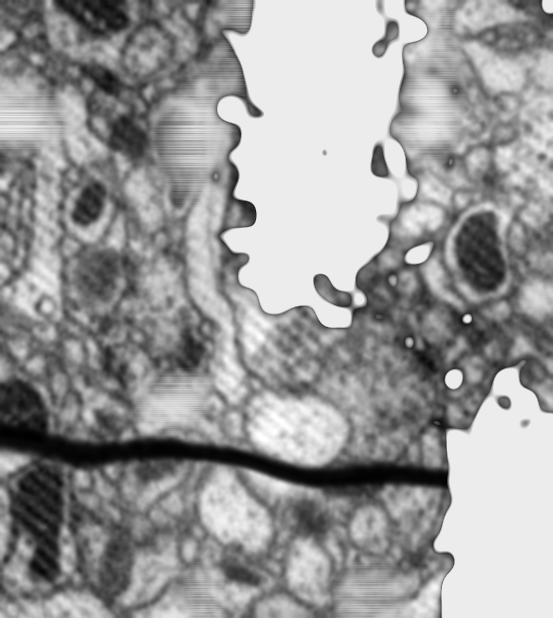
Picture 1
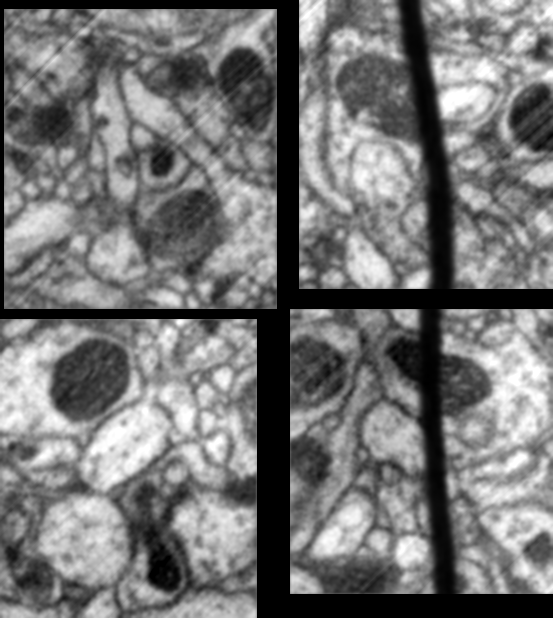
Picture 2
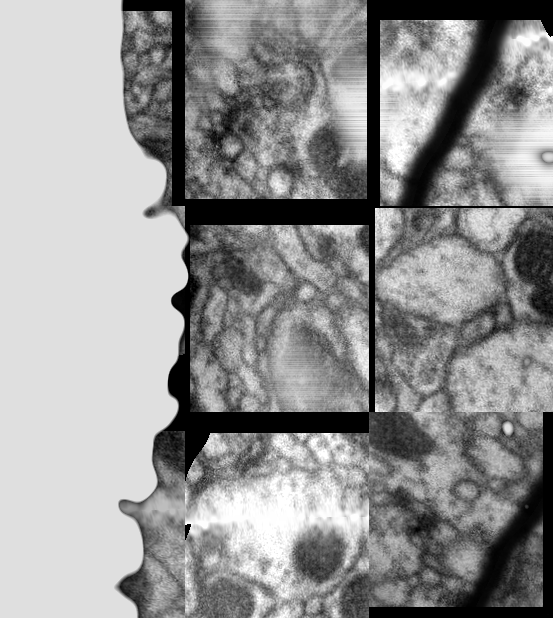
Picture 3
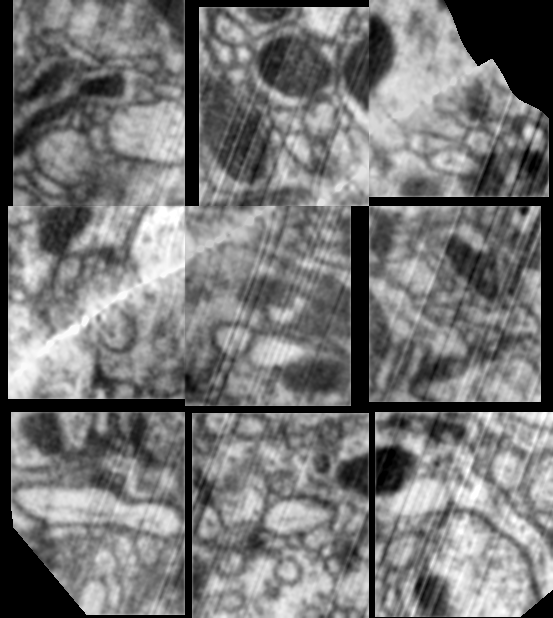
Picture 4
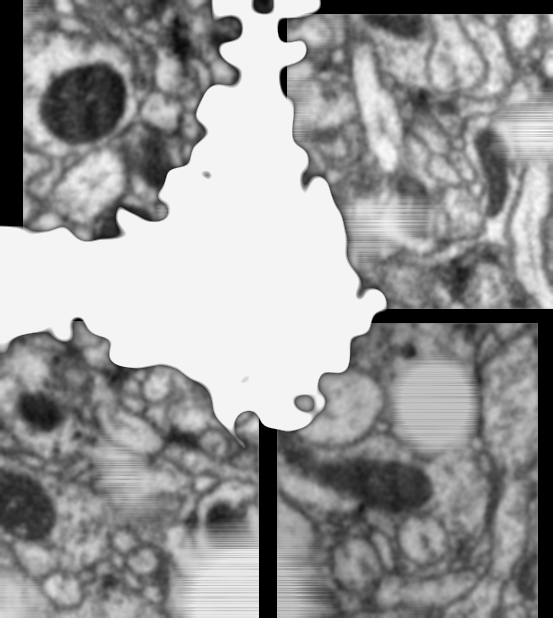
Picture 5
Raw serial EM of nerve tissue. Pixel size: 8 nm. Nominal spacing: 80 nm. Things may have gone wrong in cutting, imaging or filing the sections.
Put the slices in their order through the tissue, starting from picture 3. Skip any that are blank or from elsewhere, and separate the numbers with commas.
3, 4, 5, 1, 2

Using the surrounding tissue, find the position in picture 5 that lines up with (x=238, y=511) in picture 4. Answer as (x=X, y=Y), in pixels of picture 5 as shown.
(x=178, y=474)

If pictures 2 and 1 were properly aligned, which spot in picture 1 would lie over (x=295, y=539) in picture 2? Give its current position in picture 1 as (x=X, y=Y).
(x=133, y=601)

